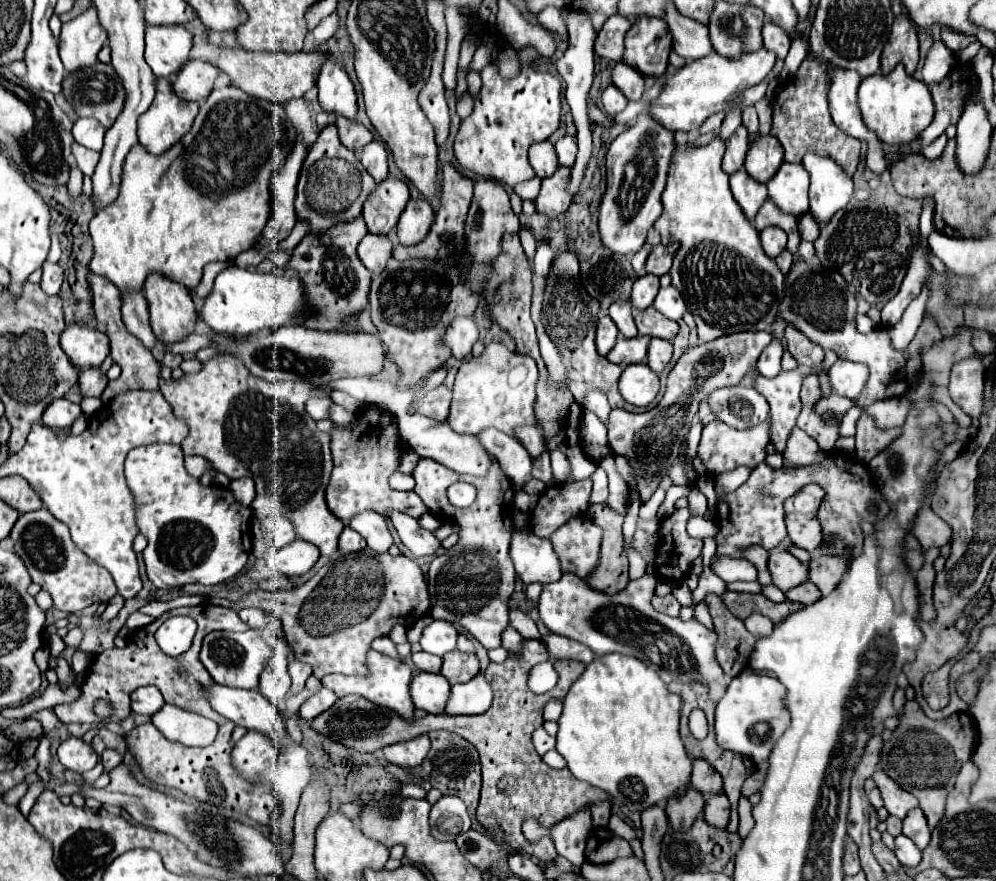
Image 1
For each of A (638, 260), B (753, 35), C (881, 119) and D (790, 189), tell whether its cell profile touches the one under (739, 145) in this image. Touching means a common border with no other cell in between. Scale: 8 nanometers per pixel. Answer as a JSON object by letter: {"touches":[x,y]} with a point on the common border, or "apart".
{"A":"apart","B":"apart","C":"apart","D":"apart"}

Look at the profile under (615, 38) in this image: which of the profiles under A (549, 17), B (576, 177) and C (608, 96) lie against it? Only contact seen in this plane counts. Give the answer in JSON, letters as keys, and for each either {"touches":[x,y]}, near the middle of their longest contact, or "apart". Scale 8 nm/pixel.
{"A":"apart","B":{"touches":[593,46]},"C":"apart"}

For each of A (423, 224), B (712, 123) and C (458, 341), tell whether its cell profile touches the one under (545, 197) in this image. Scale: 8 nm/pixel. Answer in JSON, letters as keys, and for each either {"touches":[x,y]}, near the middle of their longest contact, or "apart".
{"A":"apart","B":"apart","C":"apart"}

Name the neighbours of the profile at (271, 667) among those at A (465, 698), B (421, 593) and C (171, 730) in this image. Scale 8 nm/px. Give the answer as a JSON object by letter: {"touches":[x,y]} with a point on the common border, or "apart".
{"A":"apart","B":{"touches":[285,640]},"C":"apart"}

